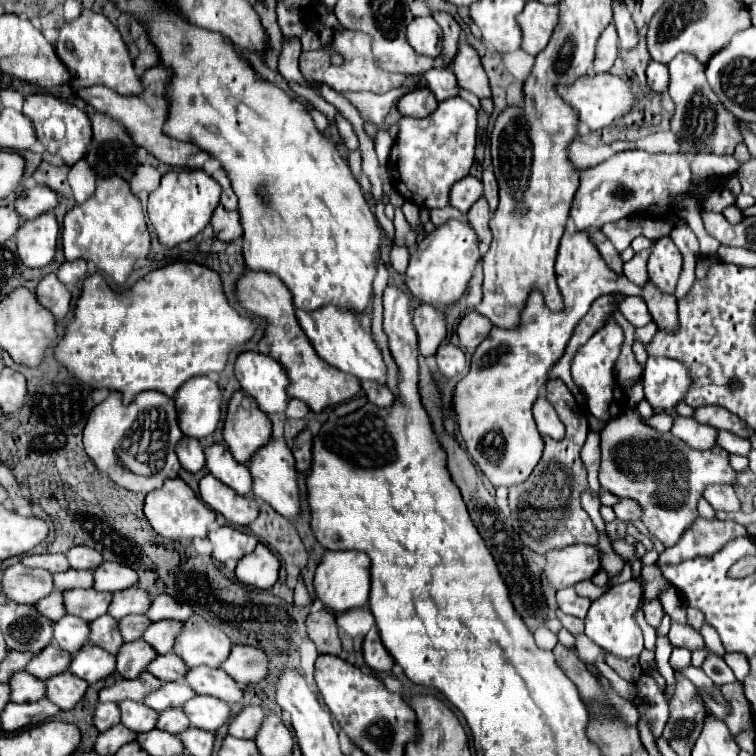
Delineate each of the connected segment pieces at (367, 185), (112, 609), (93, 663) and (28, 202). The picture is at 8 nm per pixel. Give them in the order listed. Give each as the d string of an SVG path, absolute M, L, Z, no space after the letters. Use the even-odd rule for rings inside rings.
M355 150L355 152L349 152L349 168L351 168L353 176L357 178L357 182L361 184L363 192L371 194L371 182L369 182L369 178L365 176L365 172L361 170L361 156L359 156L359 150Z
M133 586L133 588L119 590L113 594L107 614L111 614L115 620L129 616L129 614L145 614L149 604L151 604L151 596L145 590Z
M85 644L75 654L71 654L71 662L67 666L67 672L83 678L89 684L103 680L113 670L115 670L115 656L95 644Z
M37 184L31 190L25 190L15 202L15 210L19 212L21 220L33 220L43 212L51 212L59 206L59 196L49 186Z

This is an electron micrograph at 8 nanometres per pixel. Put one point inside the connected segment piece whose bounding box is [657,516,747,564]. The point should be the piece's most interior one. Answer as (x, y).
(703, 537)

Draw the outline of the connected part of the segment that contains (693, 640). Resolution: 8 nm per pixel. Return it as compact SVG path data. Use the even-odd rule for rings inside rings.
M671 622L669 628L669 640L673 646L683 646L683 648L703 648L703 638L699 632L695 632L691 626L675 624Z

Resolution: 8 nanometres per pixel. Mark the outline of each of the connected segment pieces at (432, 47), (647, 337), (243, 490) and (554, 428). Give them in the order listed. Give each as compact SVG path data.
M431 16L413 18L413 22L407 26L407 40L417 54L437 58L443 48L441 38L441 28Z
M649 322L647 326L643 326L643 328L637 328L637 330L635 330L635 338L639 338L645 346L647 346L647 344L651 344L651 340L655 338L655 334L657 334L657 326L655 326L653 322Z
M213 444L211 448L205 450L205 454L207 454L207 468L215 478L233 488L237 494L251 496L253 476L245 464L235 462L231 452L221 444Z
M539 396L539 400L533 404L533 416L535 416L537 430L541 432L541 436L551 436L555 440L563 438L565 426L557 418L555 408L543 396Z

